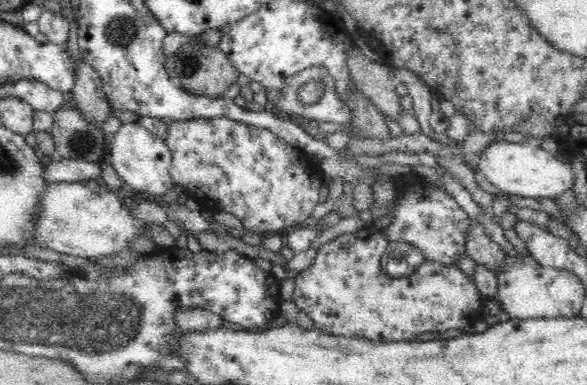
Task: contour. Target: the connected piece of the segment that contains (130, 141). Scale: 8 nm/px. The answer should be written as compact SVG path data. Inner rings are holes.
M124 124L112 137L110 144L111 164L116 172L125 181L126 189L140 197L163 195L172 197L176 183L170 176L172 153L166 145L166 141L158 135L154 135L148 129L138 124Z

